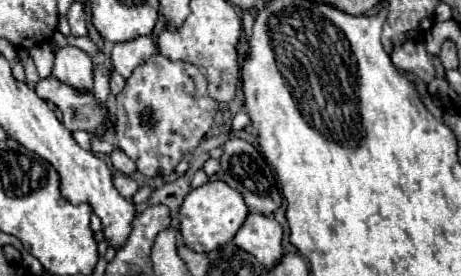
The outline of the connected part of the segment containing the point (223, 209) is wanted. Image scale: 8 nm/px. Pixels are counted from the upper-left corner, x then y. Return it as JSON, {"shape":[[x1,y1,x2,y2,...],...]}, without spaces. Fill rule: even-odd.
{"shape":[[208,182,200,188,190,190,184,198,184,204,180,208,180,234,188,248,196,252,212,252,234,238,236,230,240,230,248,214,250,210,238,190,232,190,232,186,226,182]]}

